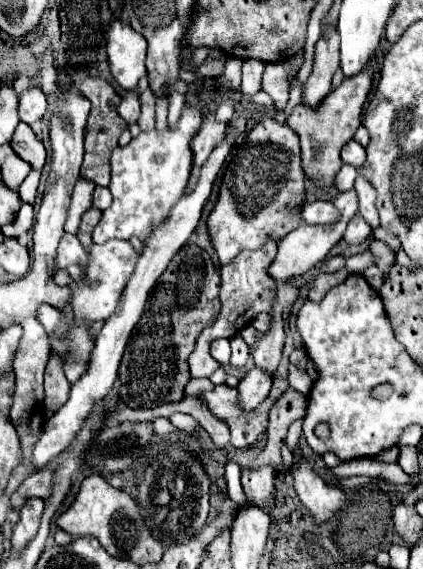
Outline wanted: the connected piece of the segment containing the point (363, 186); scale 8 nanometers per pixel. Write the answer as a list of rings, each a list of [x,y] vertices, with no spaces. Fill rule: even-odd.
[[[359,174],[355,180],[355,192],[359,196],[359,214],[373,226],[373,230],[379,226],[379,216],[375,208],[375,190],[371,184]]]

